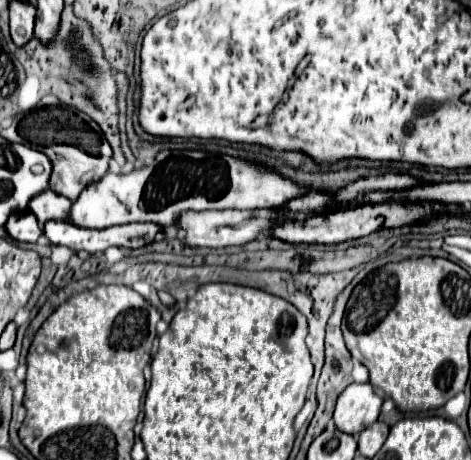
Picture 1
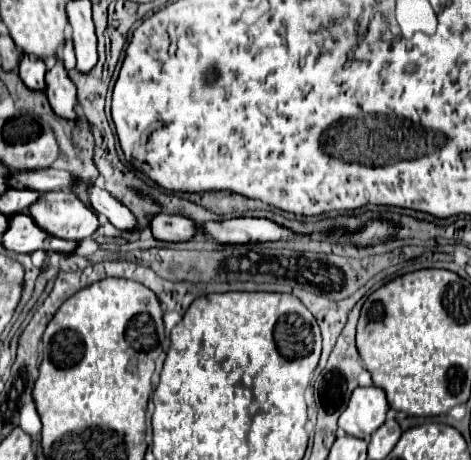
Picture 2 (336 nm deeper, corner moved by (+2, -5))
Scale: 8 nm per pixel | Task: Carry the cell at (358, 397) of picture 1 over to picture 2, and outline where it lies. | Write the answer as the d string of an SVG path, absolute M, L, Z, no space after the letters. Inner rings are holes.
M376 385L370 387L356 387L346 411L338 419L338 427L344 429L348 435L358 437L358 439L370 439L372 435L384 421L390 407L388 397L382 389Z

